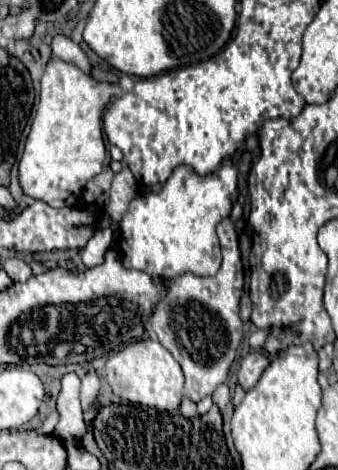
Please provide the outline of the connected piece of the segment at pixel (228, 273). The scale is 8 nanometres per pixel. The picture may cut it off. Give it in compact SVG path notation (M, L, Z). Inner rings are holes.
M230 217L222 219L218 223L218 239L222 249L222 267L212 277L200 277L194 273L182 273L172 279L152 277L154 283L164 281L166 283L166 295L152 305L152 315L148 317L148 327L156 333L158 341L174 355L174 359L182 365L182 371L186 375L186 393L192 401L200 401L208 393L212 393L220 383L226 381L230 365L236 357L236 347L242 343L242 321L238 315L238 303L244 289L244 273L242 273L242 261L240 261L240 249L238 249L238 237L234 231L234 223Z

